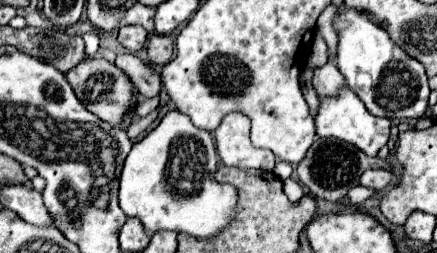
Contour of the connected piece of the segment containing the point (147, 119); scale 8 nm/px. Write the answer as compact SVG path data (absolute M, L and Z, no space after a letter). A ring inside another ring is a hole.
M158 109L153 111L142 118L136 118L132 124L130 124L130 128L128 128L128 136L130 136L130 140L134 140L140 132L145 131L151 123L155 120L158 115Z

